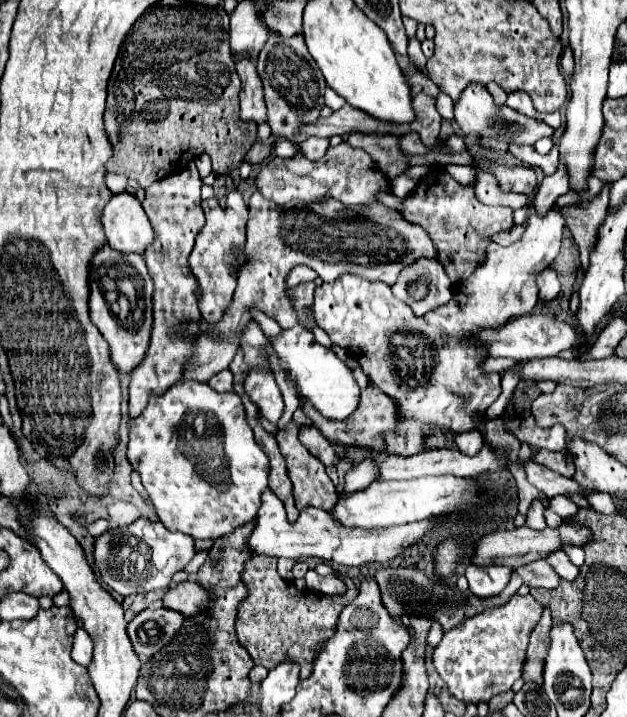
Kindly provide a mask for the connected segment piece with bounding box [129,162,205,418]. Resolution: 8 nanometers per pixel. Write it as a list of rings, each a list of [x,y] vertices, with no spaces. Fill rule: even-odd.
[[[191,162],[183,172],[171,174],[151,184],[145,190],[143,208],[155,230],[155,242],[145,252],[145,262],[155,282],[155,294],[153,294],[155,320],[153,320],[153,332],[151,332],[151,344],[147,356],[131,374],[131,386],[129,386],[131,418],[143,412],[151,392],[163,394],[171,384],[183,378],[183,360],[191,356],[191,346],[195,346],[195,340],[175,340],[171,336],[171,332],[179,328],[179,320],[203,322],[203,316],[199,312],[199,296],[197,296],[199,286],[195,276],[191,276],[187,264],[187,258],[195,244],[195,236],[205,224],[205,212],[201,208],[201,184],[203,182],[197,172],[197,166]]]

